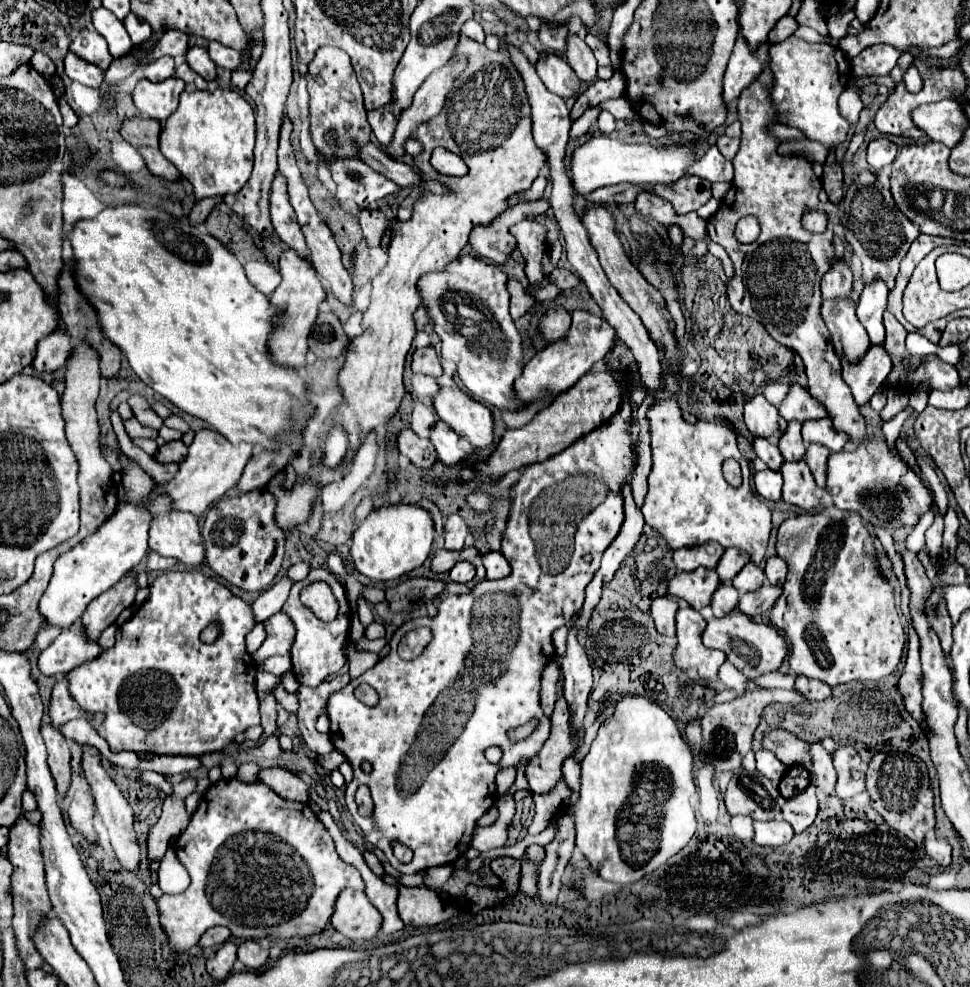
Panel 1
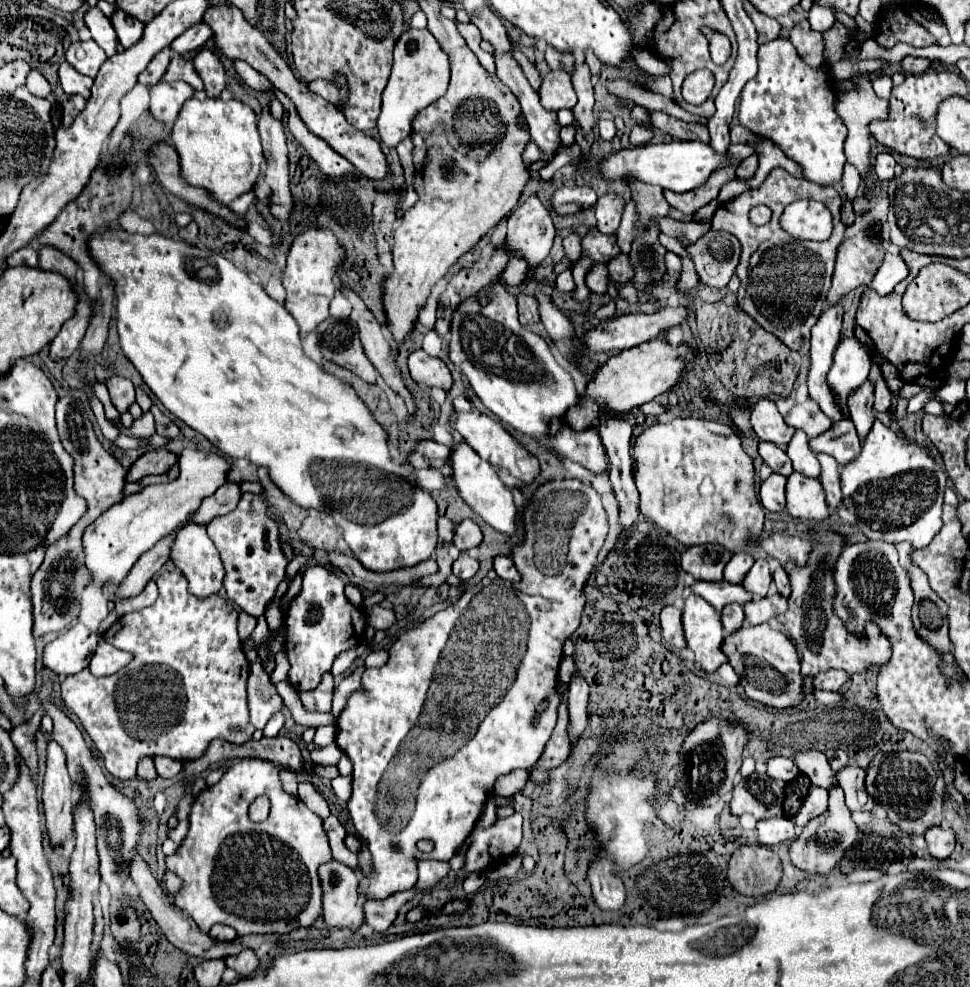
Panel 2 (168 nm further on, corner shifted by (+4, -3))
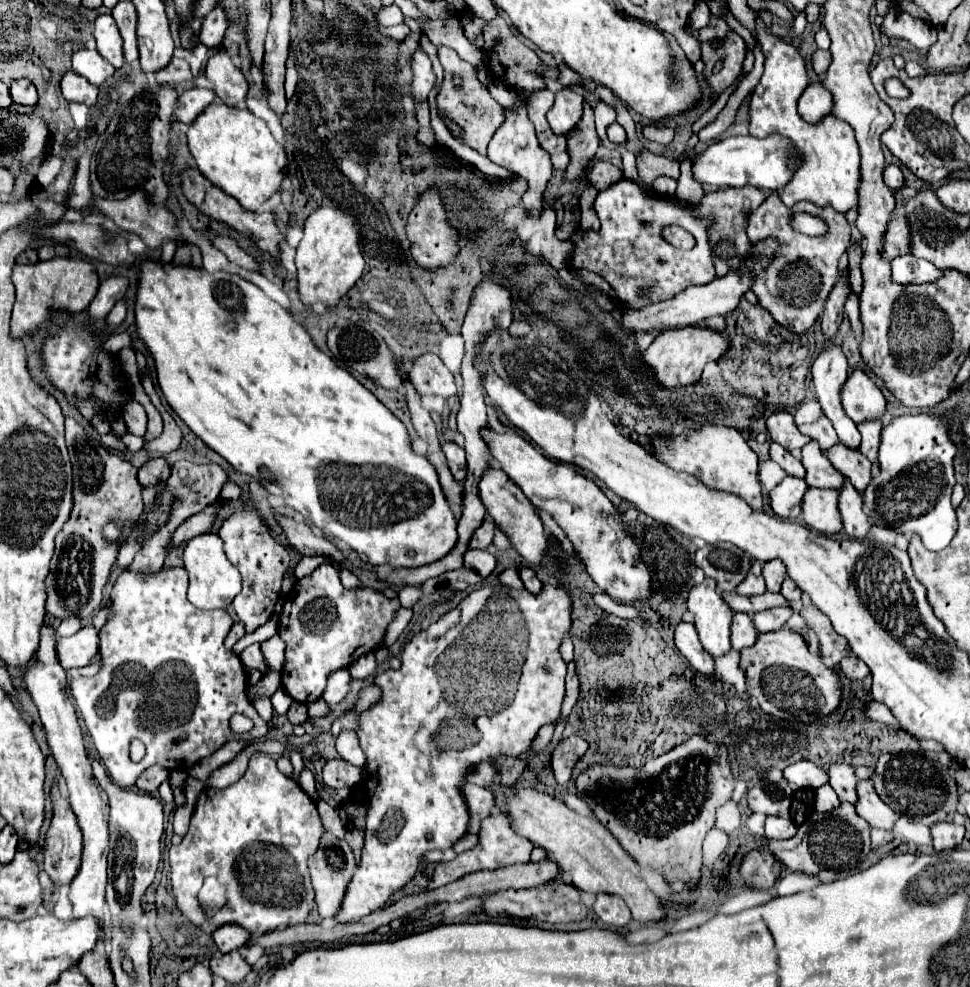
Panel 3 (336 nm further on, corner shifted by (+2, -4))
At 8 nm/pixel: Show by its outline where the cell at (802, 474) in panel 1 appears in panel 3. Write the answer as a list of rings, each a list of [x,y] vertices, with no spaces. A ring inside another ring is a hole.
[[[808,488],[802,500],[802,520],[806,526],[822,534],[836,534],[842,530],[838,516],[838,490]]]

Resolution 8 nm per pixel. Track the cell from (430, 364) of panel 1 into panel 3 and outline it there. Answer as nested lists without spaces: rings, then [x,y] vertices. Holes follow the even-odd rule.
[[[422,354],[414,360],[414,368],[410,372],[410,380],[414,388],[424,394],[438,394],[442,398],[456,396],[454,374],[442,364],[436,354]]]

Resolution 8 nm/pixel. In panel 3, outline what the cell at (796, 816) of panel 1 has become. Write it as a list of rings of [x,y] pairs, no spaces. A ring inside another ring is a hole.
[[[824,784],[816,790],[816,798],[814,798],[814,810],[816,812],[828,812],[832,808],[836,808],[840,804],[836,792],[830,788],[830,784]]]

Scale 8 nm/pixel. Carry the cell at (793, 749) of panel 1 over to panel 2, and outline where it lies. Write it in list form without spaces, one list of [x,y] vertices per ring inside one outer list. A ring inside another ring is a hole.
[[[800,751],[796,753],[796,765],[810,781],[818,787],[836,787],[836,771],[830,767],[826,755],[822,751]]]

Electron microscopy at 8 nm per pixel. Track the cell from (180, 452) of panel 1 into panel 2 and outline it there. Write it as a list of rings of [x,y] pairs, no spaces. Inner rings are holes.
[[[166,449],[148,451],[130,467],[126,481],[140,481],[142,477],[148,477],[148,475],[162,475],[176,461],[178,461],[178,457],[174,453],[170,453],[170,451],[166,451]]]

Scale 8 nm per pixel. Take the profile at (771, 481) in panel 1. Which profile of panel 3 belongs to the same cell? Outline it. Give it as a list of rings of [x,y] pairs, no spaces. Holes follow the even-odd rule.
[[[786,476],[772,492],[770,492],[770,506],[776,516],[796,520],[800,516],[800,504],[802,496],[806,492],[808,484],[800,478]]]

